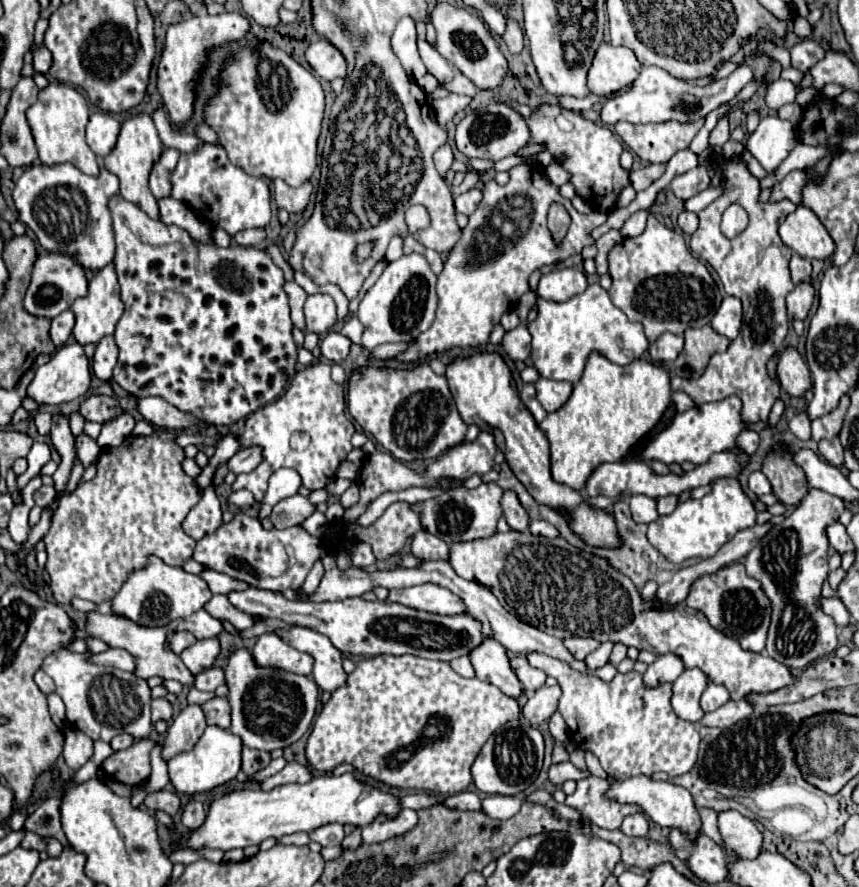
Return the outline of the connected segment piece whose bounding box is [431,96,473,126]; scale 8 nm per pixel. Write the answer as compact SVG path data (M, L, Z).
M447 96L447 100L435 100L431 104L431 108L433 108L431 114L441 126L445 126L457 112L467 108L471 100L473 100L471 96Z

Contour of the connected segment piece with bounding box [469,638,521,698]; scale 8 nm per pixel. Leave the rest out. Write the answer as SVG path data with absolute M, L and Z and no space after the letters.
M485 638L473 652L469 652L469 660L475 668L479 680L489 680L507 696L517 698L521 694L521 682L509 666L507 650L493 638Z

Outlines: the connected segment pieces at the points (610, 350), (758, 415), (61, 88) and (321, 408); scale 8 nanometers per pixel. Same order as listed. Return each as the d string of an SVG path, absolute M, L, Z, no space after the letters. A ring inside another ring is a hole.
M589 284L583 294L563 304L537 298L537 310L537 318L529 324L529 332L533 336L531 360L535 356L533 366L537 374L551 380L569 380L573 384L579 382L591 350L597 350L615 364L627 364L633 358L641 358L649 346L641 324L631 322L611 302L607 290L603 290L599 284Z
M739 158L727 160L725 176L727 176L725 194L699 212L699 228L691 236L689 246L695 254L699 254L705 262L713 266L713 270L719 274L725 286L725 292L741 298L743 326L739 336L729 344L729 348L711 358L701 378L685 380L675 376L671 378L671 388L675 392L681 390L689 394L695 404L717 402L733 394L741 398L743 404L741 418L747 424L753 424L759 420L767 420L773 402L779 398L779 382L769 378L765 364L781 348L781 342L787 336L789 322L785 312L785 296L795 288L795 284L791 282L789 276L791 250L781 242L777 228L779 222L787 218L787 214L791 214L797 206L789 200L781 200L777 204L759 204L757 196L761 188L757 184L757 178L749 174L749 170ZM731 202L737 202L747 210L749 224L739 236L729 240L723 236L719 224L721 224L721 214Z
M51 82L45 90L39 92L37 102L27 110L27 120L37 144L39 160L45 166L55 166L63 162L75 164L81 172L89 176L97 176L99 162L93 150L85 142L85 126L89 120L89 106L87 100L71 86L61 82Z
M315 362L297 372L277 400L269 402L247 418L241 434L241 448L261 446L263 462L253 472L239 474L231 488L245 488L255 496L255 502L261 502L267 492L267 480L277 468L295 468L303 478L303 486L309 490L325 488L337 478L335 474L339 462L343 462L353 450L353 434L355 428L345 416L345 390L331 380L331 366L327 362Z

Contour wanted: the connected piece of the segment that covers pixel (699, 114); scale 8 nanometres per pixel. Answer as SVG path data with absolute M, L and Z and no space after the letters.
M647 66L641 70L637 82L633 86L607 100L601 110L601 124L603 126L615 126L617 122L631 122L631 124L661 124L669 120L677 122L697 122L699 118L705 118L711 110L729 104L739 90L753 80L753 72L749 66L739 66L729 78L717 80L711 86L693 86L685 80L679 80L671 76L669 72L657 68L657 66Z

